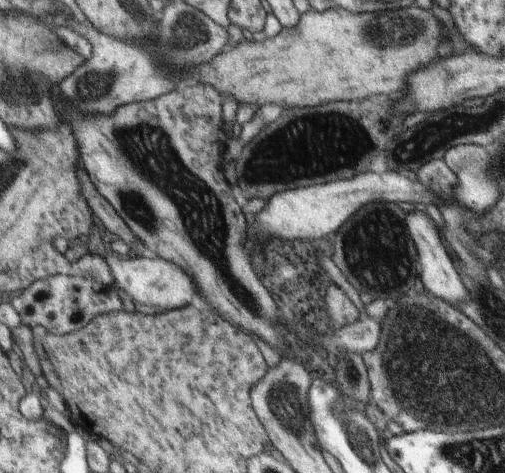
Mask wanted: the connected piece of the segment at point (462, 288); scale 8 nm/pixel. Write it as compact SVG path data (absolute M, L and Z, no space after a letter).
M411 212L407 214L407 228L411 232L411 238L415 242L415 248L419 252L419 262L421 265L420 278L426 290L436 297L445 299L454 307L468 299L467 287L463 284L452 258L445 252L445 246L439 236L439 228L435 226L433 218L427 216L425 212Z

